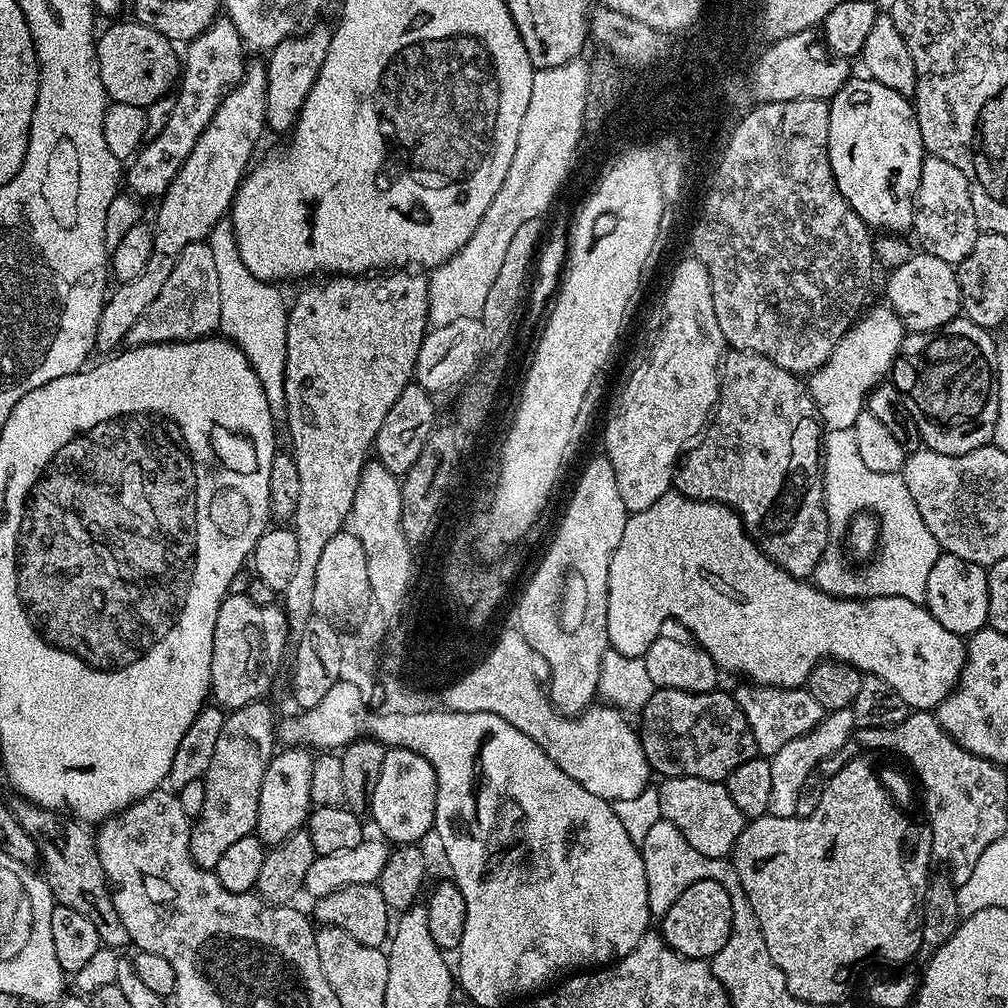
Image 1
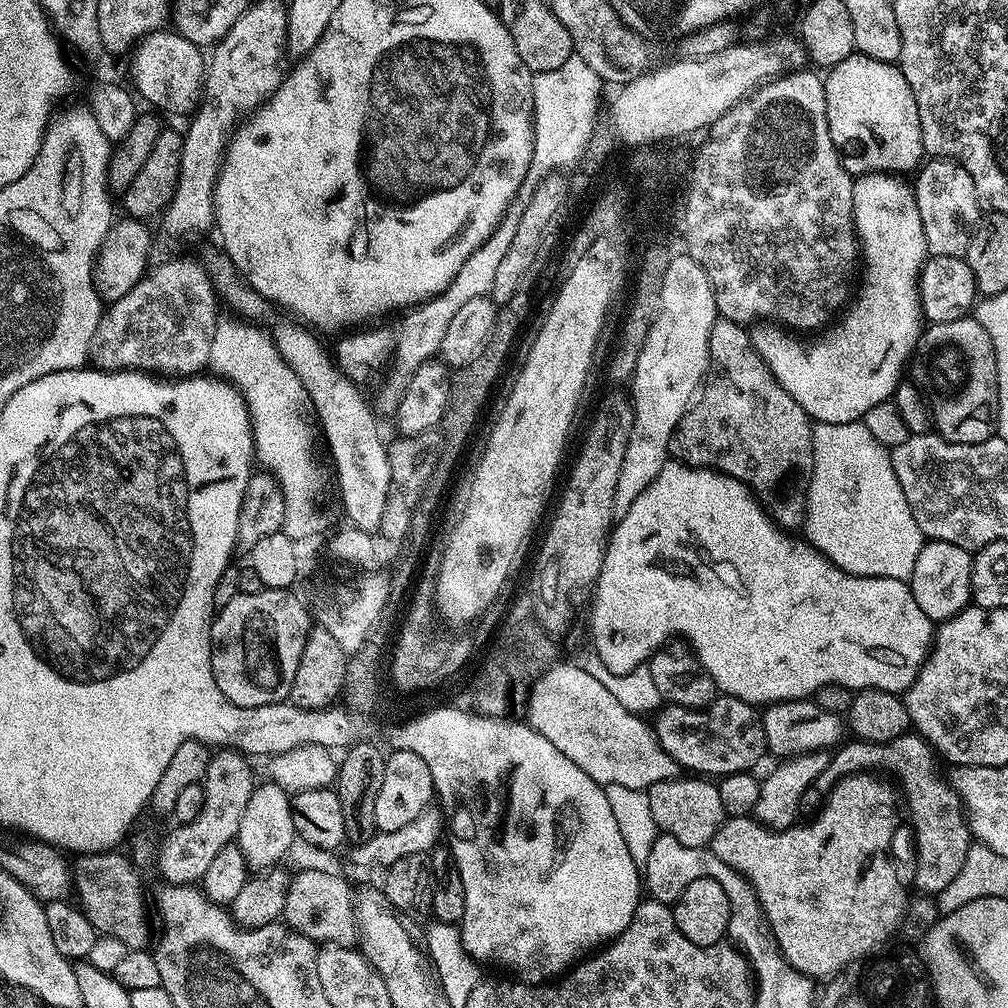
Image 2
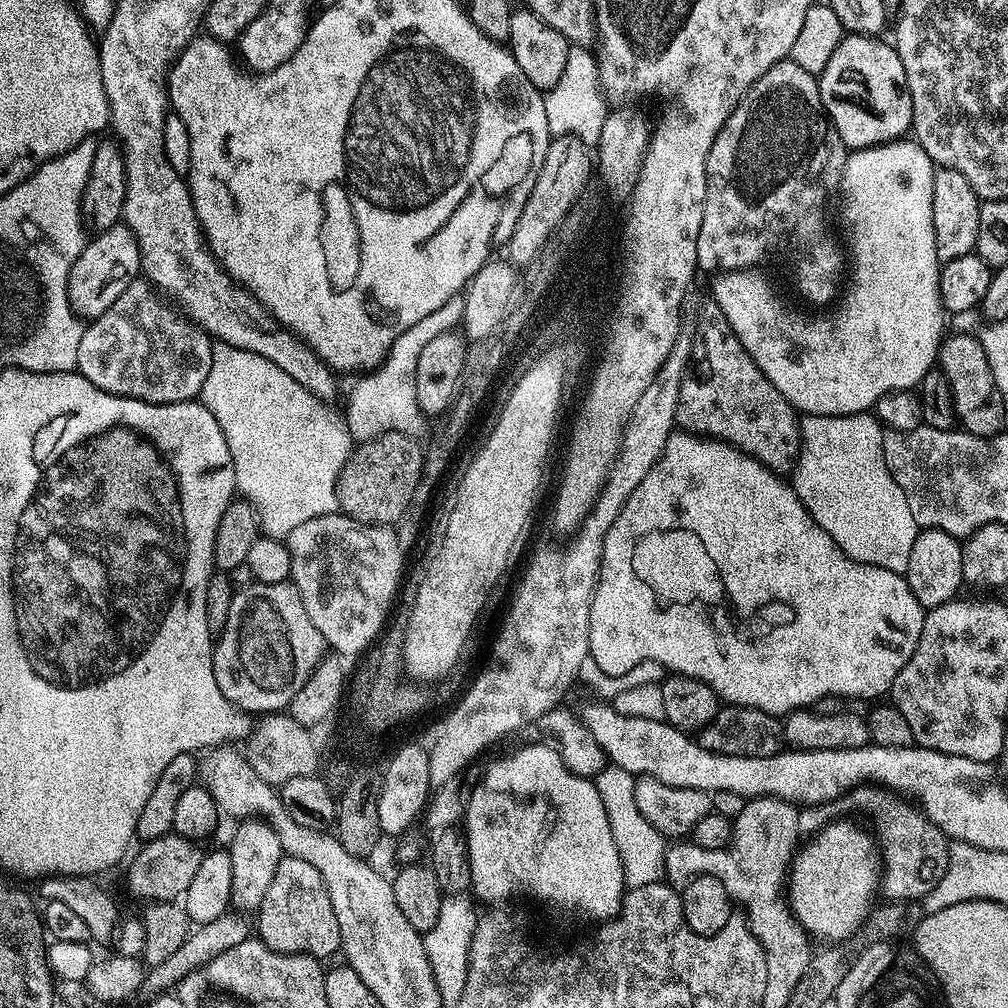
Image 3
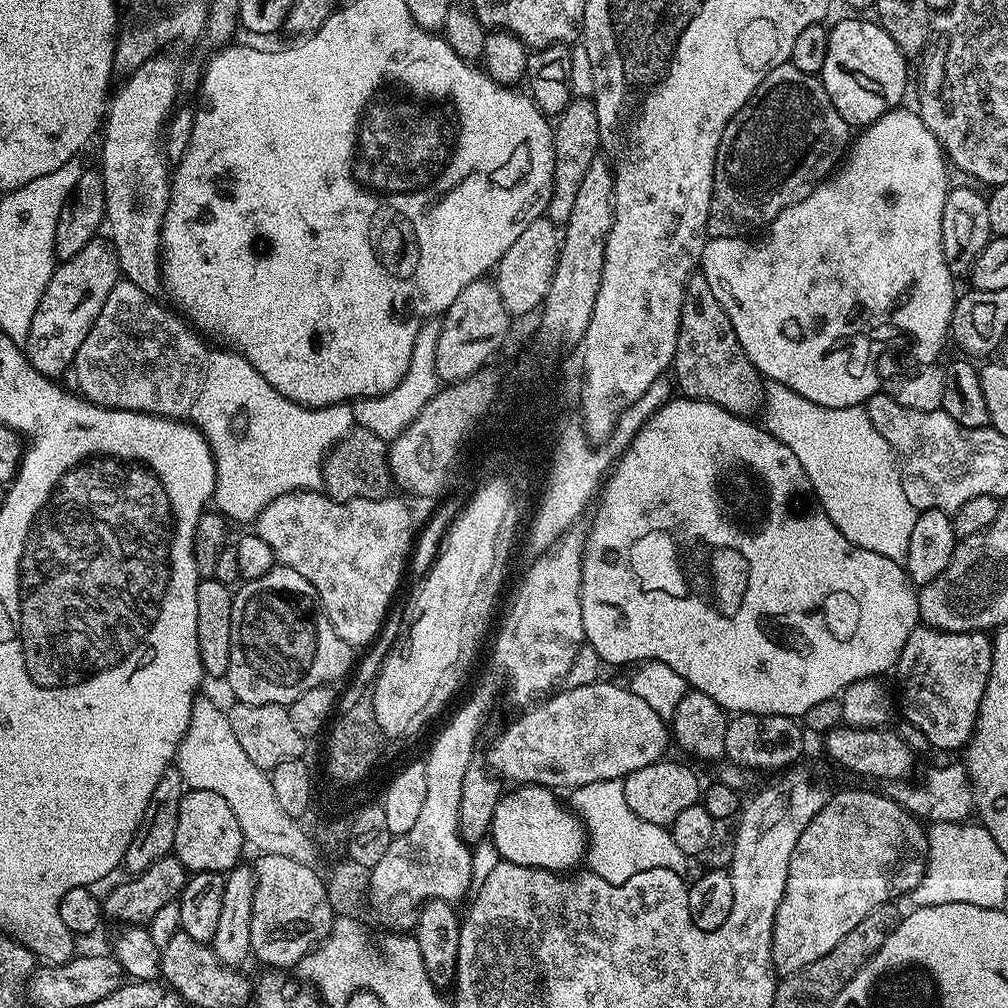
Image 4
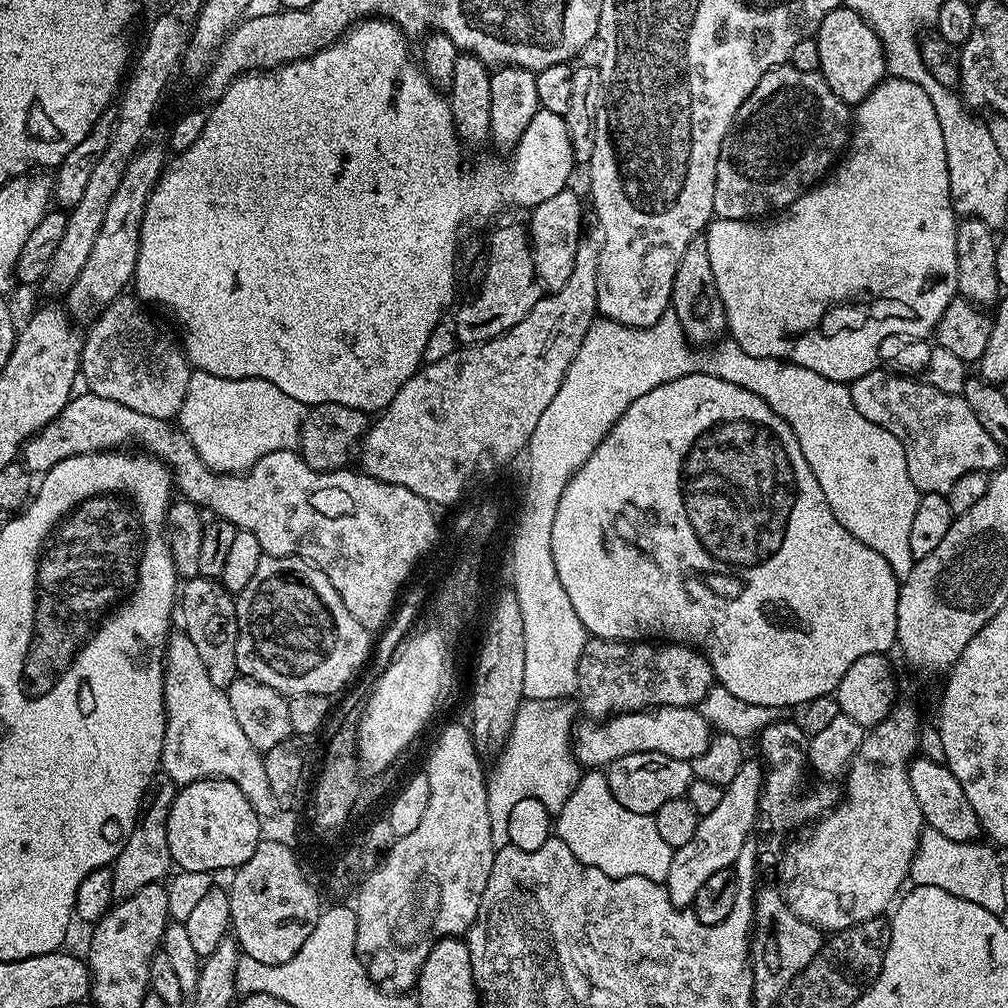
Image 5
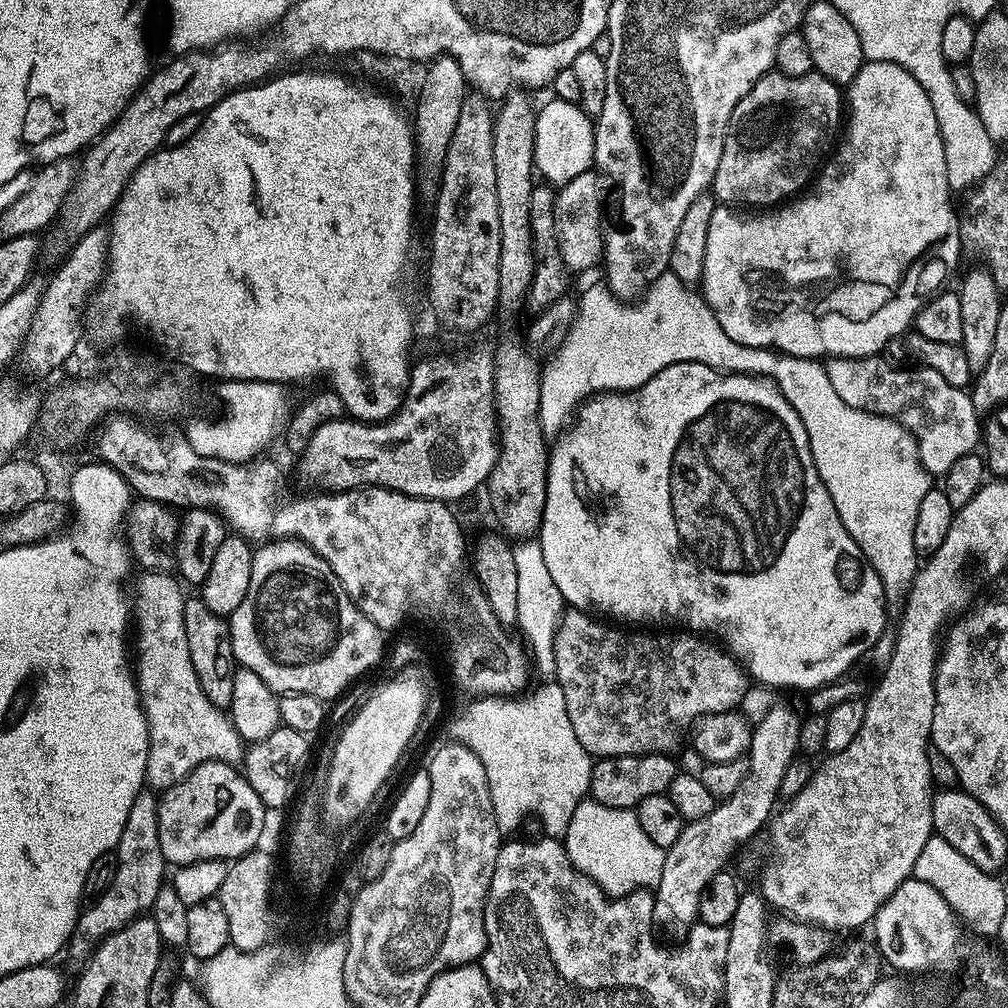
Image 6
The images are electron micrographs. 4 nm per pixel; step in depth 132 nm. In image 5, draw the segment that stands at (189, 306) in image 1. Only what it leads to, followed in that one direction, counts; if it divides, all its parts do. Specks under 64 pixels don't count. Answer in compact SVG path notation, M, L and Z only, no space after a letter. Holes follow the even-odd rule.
M122 294L112 300L108 307L91 321L89 332L84 336L84 349L80 352L80 376L86 383L87 391L98 394L98 398L111 398L150 414L150 418L172 420L179 417L182 402L186 402L186 386L190 386L190 374L194 370L184 354L184 349L175 339L172 340L147 316L145 305L135 295Z

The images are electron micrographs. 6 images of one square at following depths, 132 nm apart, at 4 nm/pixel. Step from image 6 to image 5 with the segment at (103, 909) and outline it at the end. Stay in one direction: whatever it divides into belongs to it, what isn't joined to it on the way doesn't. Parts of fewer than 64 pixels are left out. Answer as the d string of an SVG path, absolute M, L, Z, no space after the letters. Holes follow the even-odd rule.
M163 770L150 778L150 786L144 795L142 811L136 819L134 830L130 838L126 838L126 846L122 846L122 854L118 854L118 858L111 865L114 874L114 897L132 896L142 890L142 886L161 883L173 871L170 842L166 842L166 822L177 791L178 786Z

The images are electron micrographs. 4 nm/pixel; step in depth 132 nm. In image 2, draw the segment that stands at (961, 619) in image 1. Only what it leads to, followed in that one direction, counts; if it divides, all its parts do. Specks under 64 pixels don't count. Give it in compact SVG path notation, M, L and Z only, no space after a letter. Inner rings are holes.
M928 540L924 543L918 554L918 562L914 562L914 574L910 581L914 602L918 602L922 614L926 614L933 622L943 622L969 607L972 599L972 558L973 553L962 546L954 546L954 542Z

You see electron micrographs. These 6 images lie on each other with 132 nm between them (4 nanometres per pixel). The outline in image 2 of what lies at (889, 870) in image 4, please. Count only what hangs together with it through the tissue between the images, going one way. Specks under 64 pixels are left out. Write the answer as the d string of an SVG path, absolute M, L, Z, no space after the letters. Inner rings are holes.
M915 734L894 738L888 744L853 743L845 743L835 749L826 770L822 770L816 779L815 791L827 794L838 781L869 770L880 770L876 768L883 766L884 756L896 756L892 768L896 772L904 772L900 776L899 791L908 795L908 808L912 811L912 832L916 835L916 884L920 887L917 889L924 894L946 890L946 886L950 886L950 881L958 875L958 870L962 870L962 862L966 862L970 833L955 789L944 776L942 778L936 773L937 757L932 747Z

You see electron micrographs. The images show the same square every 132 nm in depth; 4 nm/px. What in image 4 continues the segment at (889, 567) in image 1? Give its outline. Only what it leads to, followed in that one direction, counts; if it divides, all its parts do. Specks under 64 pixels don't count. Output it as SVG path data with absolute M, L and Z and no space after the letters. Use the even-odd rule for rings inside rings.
M772 382L764 389L763 416L763 427L778 442L790 446L794 458L802 462L802 470L806 470L806 478L830 522L854 546L903 562L906 550L910 550L910 533L914 531L918 513L906 502L900 467L896 465L890 442L874 430L867 411L860 406L818 406L818 402L810 402L810 398L790 390L790 386Z

